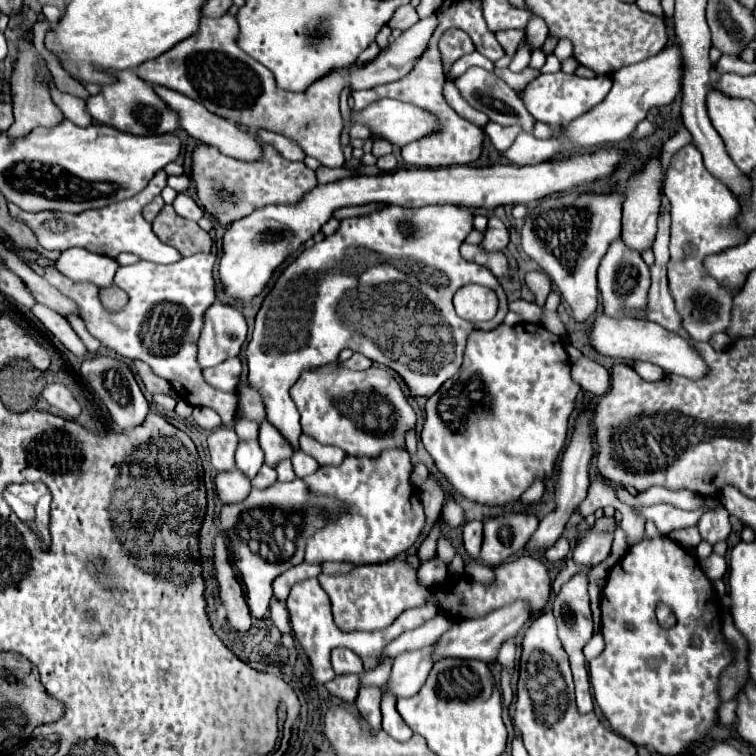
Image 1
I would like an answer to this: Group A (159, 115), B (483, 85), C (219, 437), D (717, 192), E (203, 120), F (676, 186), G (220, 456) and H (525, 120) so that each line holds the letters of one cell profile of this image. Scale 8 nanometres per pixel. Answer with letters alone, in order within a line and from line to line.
A
B H
C G
D F
E

